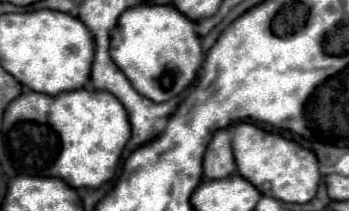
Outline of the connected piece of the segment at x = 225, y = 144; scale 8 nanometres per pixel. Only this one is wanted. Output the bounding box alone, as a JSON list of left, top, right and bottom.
[204,129,236,179]

